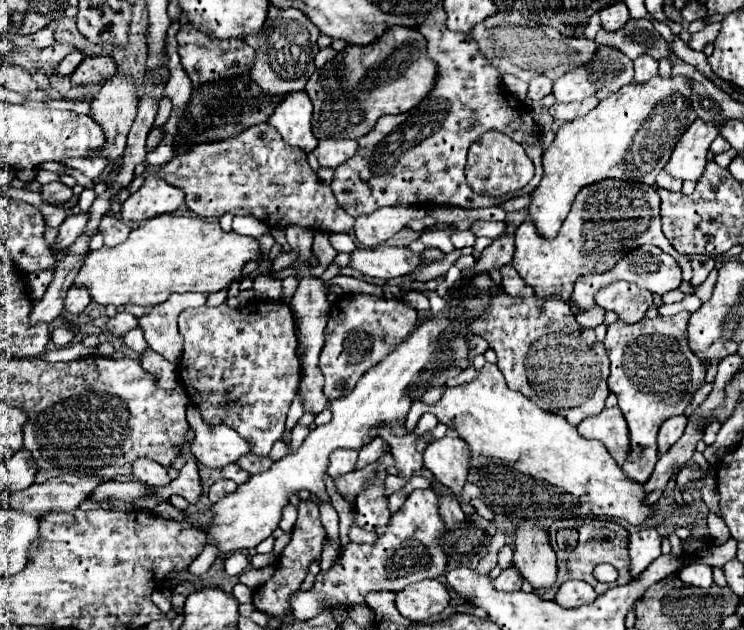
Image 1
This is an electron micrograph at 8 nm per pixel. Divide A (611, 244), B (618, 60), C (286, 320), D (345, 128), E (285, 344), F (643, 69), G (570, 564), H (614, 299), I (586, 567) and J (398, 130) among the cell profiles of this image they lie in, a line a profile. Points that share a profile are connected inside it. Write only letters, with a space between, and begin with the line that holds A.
A
B
C E
D
F
G I
H
J

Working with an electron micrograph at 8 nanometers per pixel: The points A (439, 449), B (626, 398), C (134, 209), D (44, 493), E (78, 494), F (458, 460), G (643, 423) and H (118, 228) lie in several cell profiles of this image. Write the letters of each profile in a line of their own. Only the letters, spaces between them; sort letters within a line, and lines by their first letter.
A F
B G
C
D E
H

